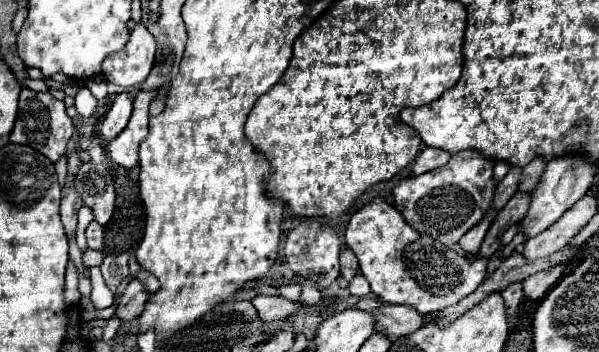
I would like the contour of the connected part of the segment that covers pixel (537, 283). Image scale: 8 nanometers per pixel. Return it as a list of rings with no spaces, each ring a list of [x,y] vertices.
[[[559,263],[559,265],[551,267],[551,269],[545,269],[545,271],[539,271],[539,273],[531,275],[531,277],[527,277],[527,279],[525,279],[525,285],[523,285],[525,297],[529,297],[529,299],[533,299],[533,301],[541,299],[541,297],[561,279],[565,265],[567,265],[567,263]]]

